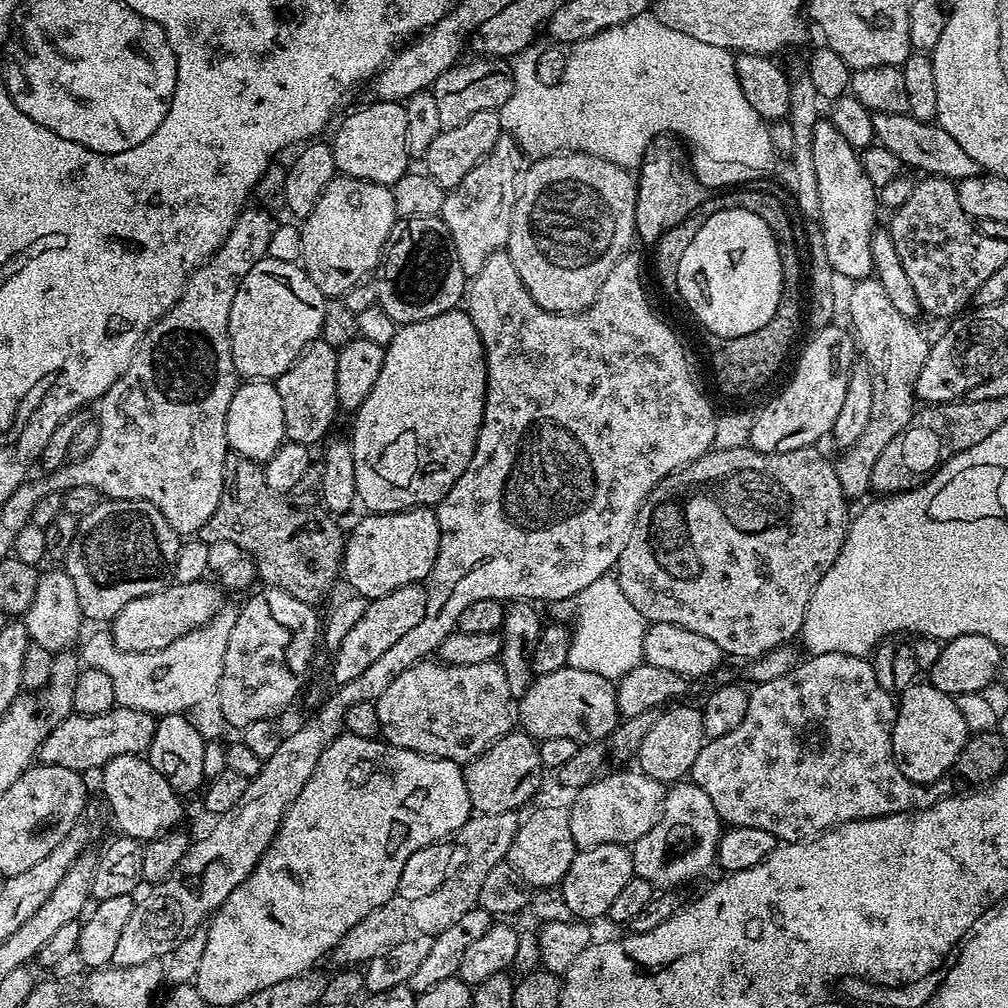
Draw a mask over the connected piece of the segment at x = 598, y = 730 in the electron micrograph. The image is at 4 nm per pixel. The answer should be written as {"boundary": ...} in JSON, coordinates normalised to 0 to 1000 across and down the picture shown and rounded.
{"boundary":[[[563,662],[550,665],[550,669],[532,671],[523,688],[514,694],[515,721],[533,736],[542,732],[569,732],[576,738],[587,735],[599,736],[606,731],[607,725],[611,723],[616,713],[610,678],[602,675],[597,669],[585,669],[585,665]]]}

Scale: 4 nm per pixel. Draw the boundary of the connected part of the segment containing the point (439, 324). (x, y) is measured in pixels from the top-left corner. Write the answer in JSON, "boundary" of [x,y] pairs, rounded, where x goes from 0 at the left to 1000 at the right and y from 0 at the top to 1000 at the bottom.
{"boundary":[[[450,305],[445,310],[435,312],[431,315],[423,315],[419,319],[398,321],[393,326],[391,335],[381,346],[379,371],[375,371],[367,392],[363,399],[359,399],[357,406],[351,410],[353,417],[349,421],[349,449],[351,450],[351,482],[353,495],[358,501],[362,500],[366,509],[370,508],[401,508],[404,504],[420,504],[432,502],[437,495],[458,474],[458,466],[466,462],[466,454],[470,454],[470,442],[474,438],[476,424],[480,422],[480,400],[484,394],[484,358],[480,355],[480,340],[476,337],[470,319],[465,315],[463,309]]]}

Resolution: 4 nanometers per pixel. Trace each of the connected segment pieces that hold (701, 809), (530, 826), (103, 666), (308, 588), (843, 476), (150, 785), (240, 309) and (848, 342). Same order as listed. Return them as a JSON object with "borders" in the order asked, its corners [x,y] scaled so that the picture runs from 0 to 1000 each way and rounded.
{"borders":[[[[671,776],[659,787],[659,802],[651,813],[651,818],[626,838],[629,866],[645,875],[651,883],[675,883],[678,877],[690,873],[702,860],[710,857],[710,840],[714,834],[716,814],[708,796],[704,796],[700,784],[686,776]]],[[[544,798],[541,800],[541,802],[530,803],[525,810],[521,809],[519,813],[517,813],[516,822],[512,824],[512,830],[506,839],[502,853],[503,856],[510,859],[510,863],[514,863],[514,867],[518,867],[518,871],[522,871],[522,875],[528,878],[529,882],[547,882],[549,879],[555,878],[557,871],[559,871],[559,869],[562,867],[562,863],[565,863],[565,855],[571,850],[572,844],[573,842],[571,836],[569,835],[569,827],[565,827],[565,812],[563,811],[563,802],[560,800],[555,802],[555,800],[552,798]]],[[[219,602],[199,623],[188,625],[188,629],[177,633],[177,637],[169,637],[169,641],[161,641],[161,645],[126,647],[111,636],[110,626],[95,627],[87,636],[82,636],[82,658],[93,665],[102,665],[108,671],[113,680],[113,692],[120,702],[141,704],[156,712],[186,707],[186,702],[215,689],[220,673],[220,653],[224,653],[224,641],[228,638],[228,625],[232,625],[235,608],[233,602],[226,602]]],[[[241,454],[233,457],[234,465],[229,465],[228,475],[223,479],[222,489],[216,498],[216,506],[197,526],[197,535],[208,541],[212,538],[232,538],[243,552],[250,553],[254,560],[254,569],[259,580],[275,583],[300,597],[313,600],[329,583],[333,571],[338,570],[341,558],[342,525],[337,525],[332,515],[320,503],[293,504],[285,500],[279,489],[264,482],[261,463],[253,456]]],[[[850,278],[844,286],[841,313],[845,316],[844,324],[856,354],[865,365],[867,404],[863,406],[863,420],[855,430],[855,435],[851,435],[847,442],[836,445],[832,449],[833,453],[828,453],[827,459],[831,478],[835,478],[835,490],[842,497],[849,498],[852,492],[862,491],[867,462],[871,459],[875,446],[879,446],[883,438],[893,436],[897,424],[905,418],[910,408],[909,380],[921,354],[923,337],[905,322],[908,320],[902,314],[891,312],[887,300],[883,300],[883,295],[879,288],[875,288],[872,278]]],[[[121,748],[117,752],[109,752],[98,770],[103,794],[119,820],[118,824],[124,829],[140,835],[152,833],[162,825],[172,824],[178,818],[175,816],[183,810],[183,802],[179,799],[180,791],[142,749]]],[[[260,257],[248,264],[248,272],[240,276],[236,284],[236,292],[232,292],[232,304],[228,304],[226,316],[226,334],[228,347],[232,355],[235,374],[247,377],[264,377],[273,379],[281,369],[302,349],[305,341],[310,341],[319,327],[319,315],[323,295],[315,284],[302,271],[297,261],[276,260],[275,258]]],[[[822,323],[809,330],[810,334],[798,345],[794,358],[790,361],[790,370],[786,378],[759,403],[748,412],[748,423],[744,427],[742,440],[754,448],[779,448],[780,446],[796,446],[813,441],[813,436],[820,434],[827,423],[827,415],[835,408],[835,399],[839,396],[839,385],[843,383],[845,363],[851,356],[851,341],[846,330],[840,324]]]]}

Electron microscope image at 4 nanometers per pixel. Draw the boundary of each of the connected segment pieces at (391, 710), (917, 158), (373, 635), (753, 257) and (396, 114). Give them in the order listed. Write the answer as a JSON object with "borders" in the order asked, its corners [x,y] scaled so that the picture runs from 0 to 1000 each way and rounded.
{"borders":[[[[429,653],[418,655],[416,659],[407,661],[407,665],[399,665],[399,669],[395,669],[395,673],[391,673],[391,677],[387,677],[387,682],[371,697],[375,704],[377,730],[384,737],[393,742],[411,744],[420,750],[434,750],[437,754],[448,754],[457,760],[463,758],[474,748],[481,746],[491,734],[498,732],[502,727],[509,725],[510,722],[510,691],[506,688],[506,681],[502,681],[502,669],[495,657],[474,657],[474,661],[450,661],[449,659],[436,658]]],[[[870,111],[866,114],[868,142],[879,145],[879,149],[887,152],[887,157],[893,159],[894,164],[910,167],[917,175],[938,175],[939,179],[951,181],[958,177],[966,177],[973,174],[974,169],[942,133],[934,127],[932,122],[912,119],[902,115],[900,111],[895,113],[879,113]]],[[[420,578],[404,579],[379,593],[365,596],[363,609],[355,613],[354,619],[347,624],[347,629],[339,633],[339,641],[335,641],[328,652],[332,678],[339,680],[347,677],[347,673],[355,673],[355,669],[360,669],[378,649],[383,649],[383,645],[387,645],[387,641],[391,641],[399,629],[411,625],[411,621],[415,621],[423,609],[424,596],[425,585]]],[[[738,207],[698,214],[696,224],[673,260],[674,297],[706,333],[732,335],[756,327],[777,290],[776,260],[768,232],[755,215]]],[[[370,98],[362,107],[353,107],[337,124],[332,124],[333,132],[327,136],[331,165],[334,172],[347,177],[359,177],[363,181],[375,181],[386,185],[395,181],[406,170],[407,152],[403,141],[403,109],[401,103],[391,99]]]]}

